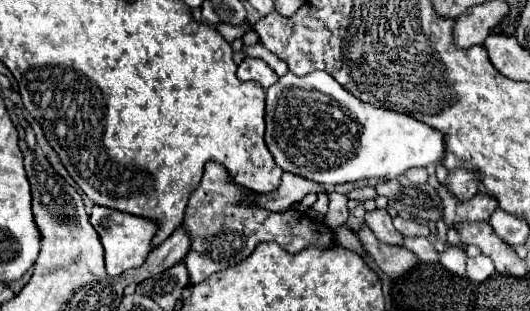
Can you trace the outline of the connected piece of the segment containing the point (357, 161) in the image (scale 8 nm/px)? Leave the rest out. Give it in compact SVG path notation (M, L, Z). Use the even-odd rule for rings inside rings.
M323 70L311 72L307 76L295 76L293 72L287 72L277 80L277 84L267 88L265 102L265 144L271 150L275 164L285 172L303 176L319 184L345 184L365 178L393 180L409 168L439 162L445 150L443 134L439 130L433 130L431 126L407 114L375 108L373 104L355 98Z

